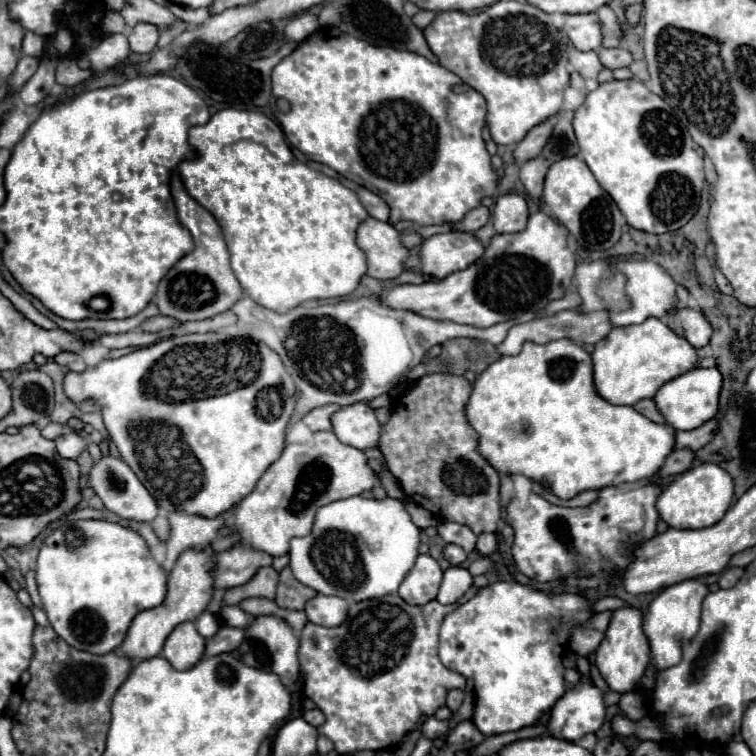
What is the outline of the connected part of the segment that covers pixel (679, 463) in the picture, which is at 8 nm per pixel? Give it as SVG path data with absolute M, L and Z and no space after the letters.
M673 450L669 454L669 458L665 460L663 468L657 472L657 478L671 478L671 476L677 476L677 474L689 470L691 460L693 460L691 450Z

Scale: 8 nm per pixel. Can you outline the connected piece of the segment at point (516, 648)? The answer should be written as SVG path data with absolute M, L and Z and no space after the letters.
M499 580L481 588L469 602L459 606L445 618L441 626L439 658L449 670L459 672L467 680L473 680L475 710L471 720L485 736L515 732L519 728L535 724L539 716L565 694L563 650L571 638L573 628L589 622L595 614L591 606L593 602L581 594L545 594L529 584Z

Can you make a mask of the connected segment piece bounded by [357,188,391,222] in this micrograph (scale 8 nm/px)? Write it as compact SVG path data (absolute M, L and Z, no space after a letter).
M363 188L357 190L357 196L359 196L361 204L367 208L369 216L373 216L375 220L381 220L381 222L389 222L391 210L389 210L387 202L383 202L383 198L379 198L377 194L371 194L369 190L363 190Z

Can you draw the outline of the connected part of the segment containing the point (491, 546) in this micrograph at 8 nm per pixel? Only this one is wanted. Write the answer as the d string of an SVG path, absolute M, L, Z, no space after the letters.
M479 534L477 536L477 552L491 554L497 548L497 534Z

